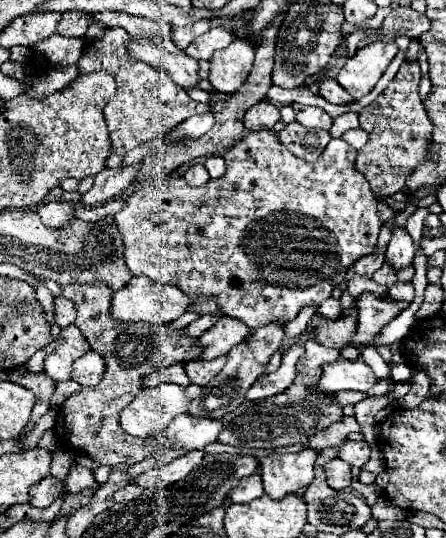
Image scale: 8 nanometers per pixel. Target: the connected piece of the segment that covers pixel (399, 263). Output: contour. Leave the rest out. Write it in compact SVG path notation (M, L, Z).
M394 226L390 244L386 248L388 264L392 264L396 270L402 270L412 264L414 254L416 254L416 244L414 244L412 236L402 226Z

